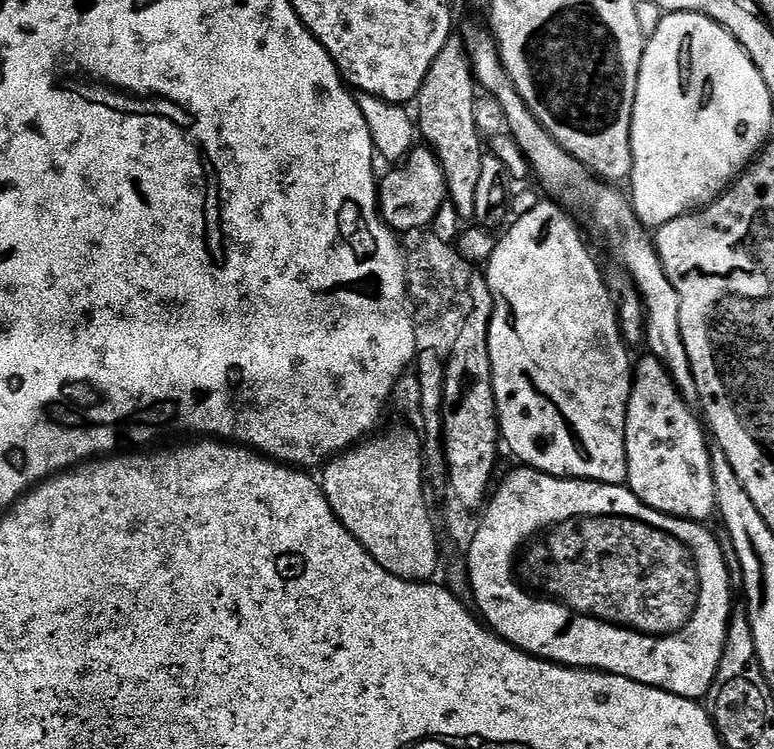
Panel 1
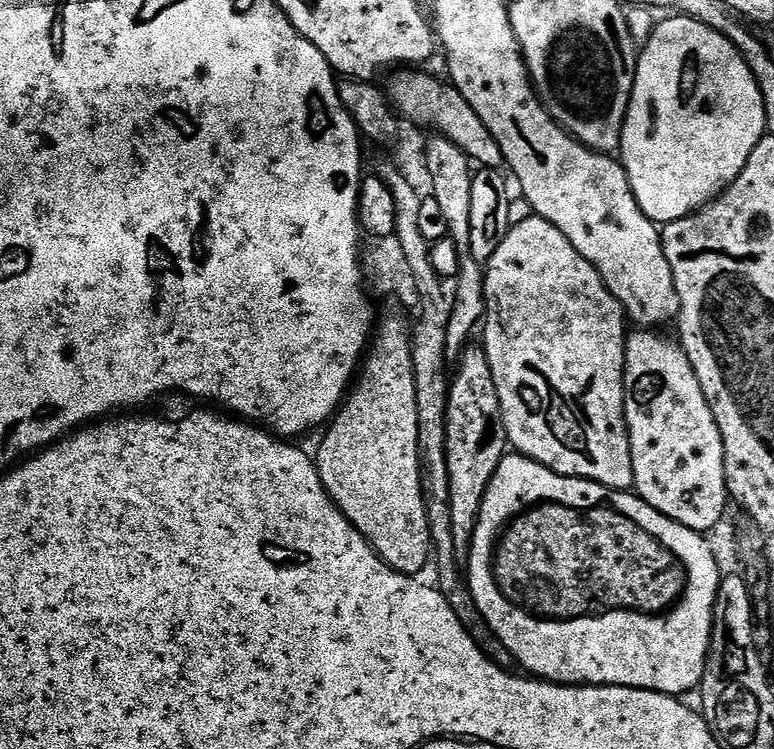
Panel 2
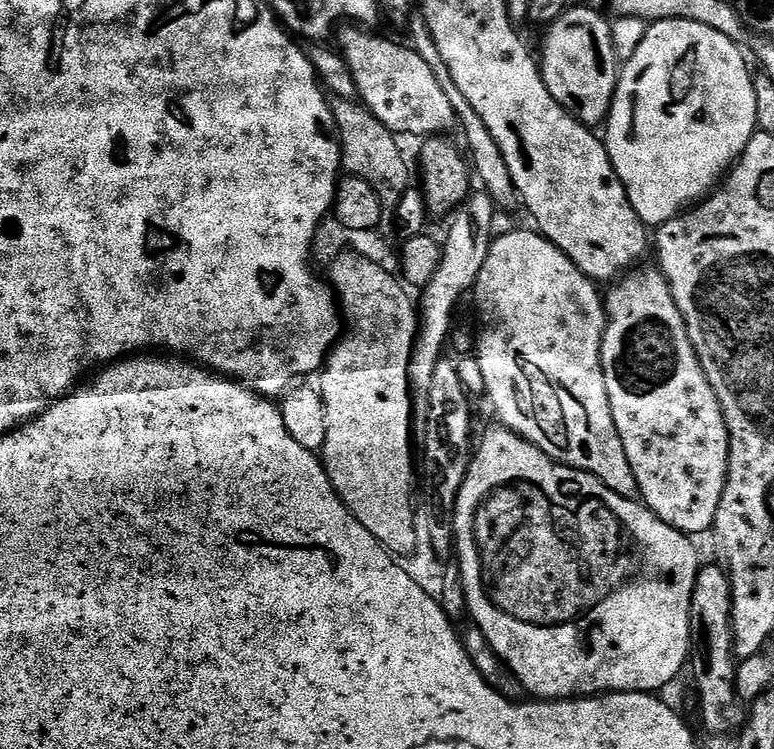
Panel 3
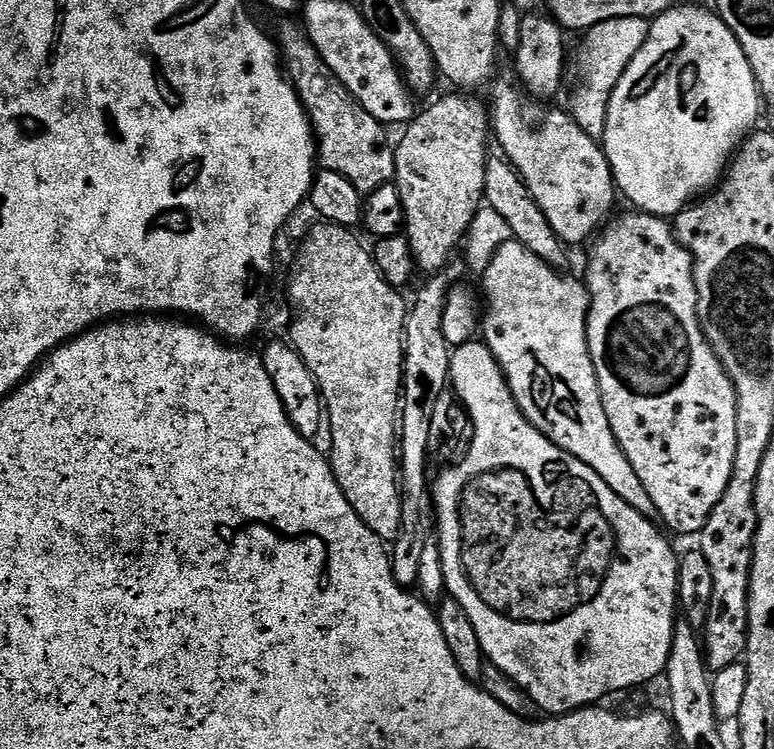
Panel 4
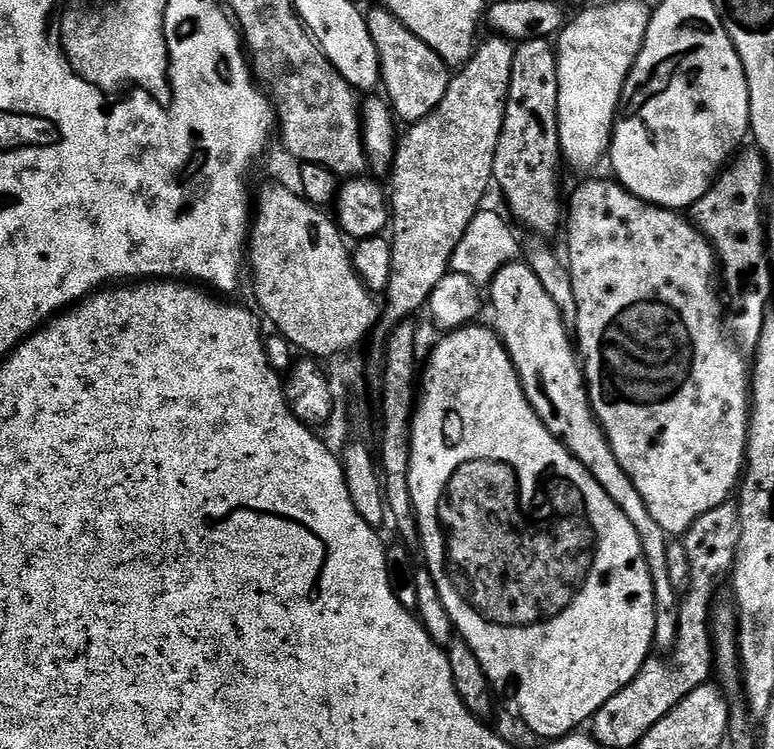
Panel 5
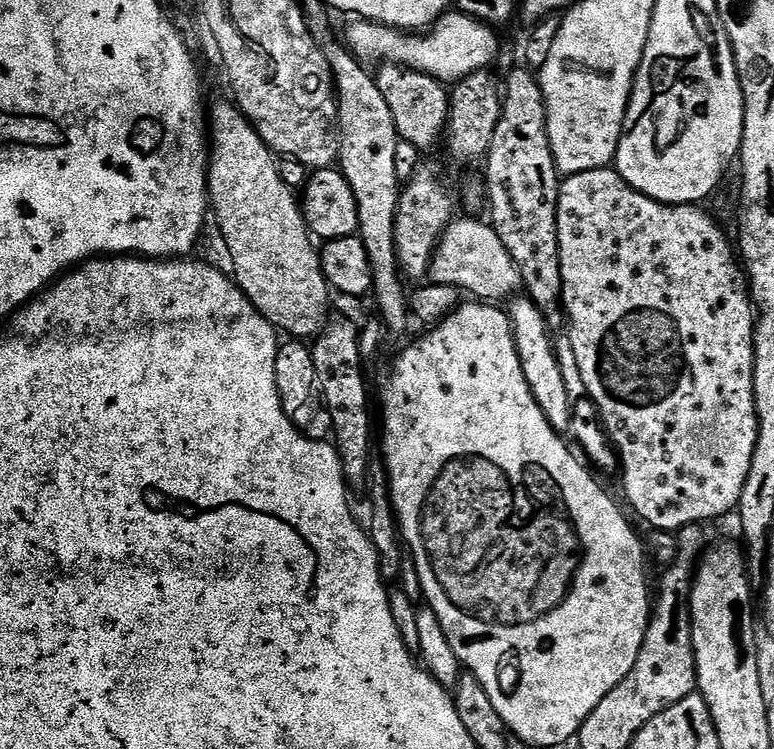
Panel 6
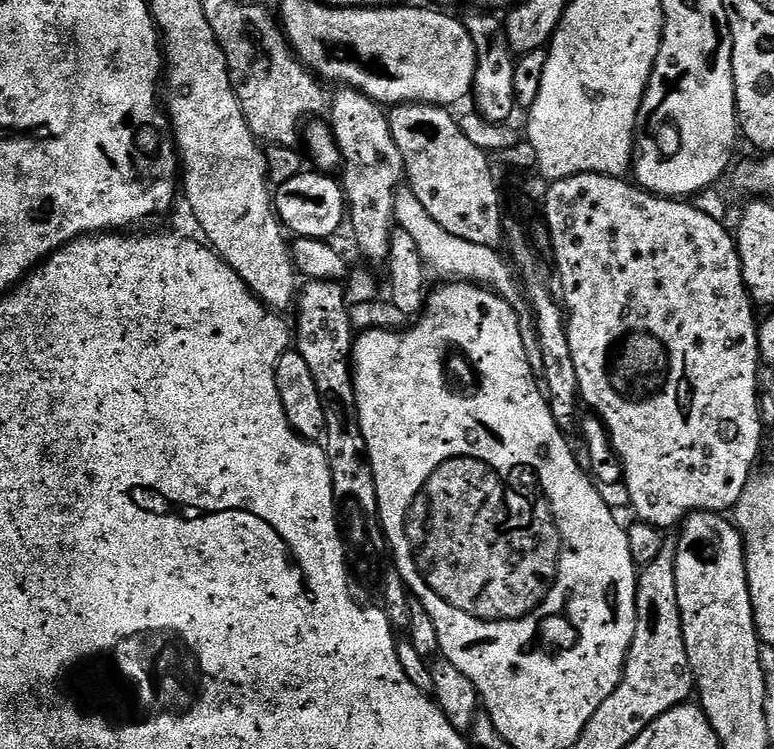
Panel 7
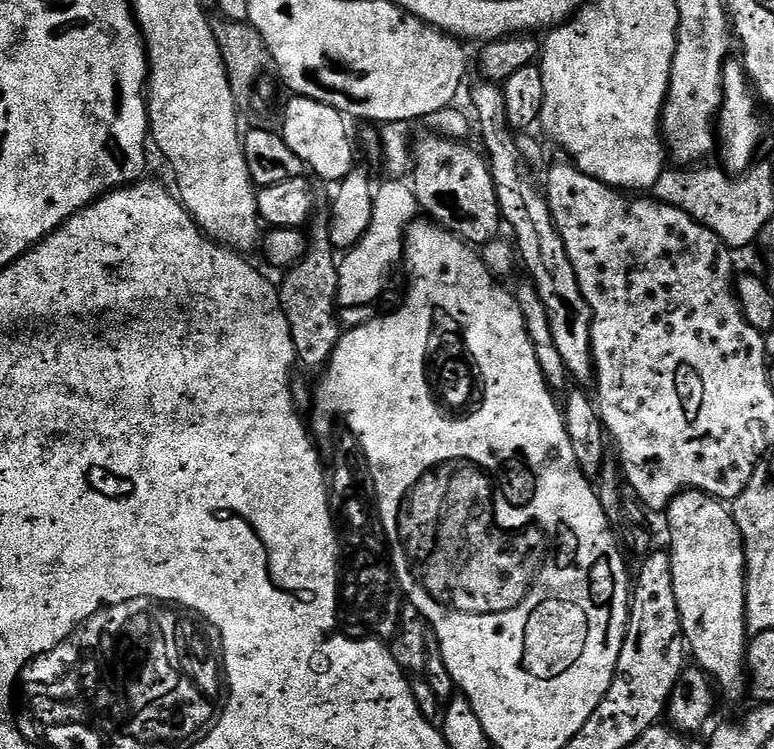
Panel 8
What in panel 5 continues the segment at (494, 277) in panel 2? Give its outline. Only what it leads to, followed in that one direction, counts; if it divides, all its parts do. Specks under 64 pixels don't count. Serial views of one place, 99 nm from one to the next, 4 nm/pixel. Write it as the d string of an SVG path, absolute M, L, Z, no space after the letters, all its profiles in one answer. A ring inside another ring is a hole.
M524 262L506 264L498 270L490 285L490 292L492 312L496 315L494 331L510 354L530 406L538 414L546 430L550 430L550 434L554 434L554 438L567 448L576 462L593 476L598 486L602 486L602 490L606 490L606 494L614 498L618 510L622 510L622 514L630 518L634 530L638 530L654 582L656 622L661 629L671 629L678 611L678 589L672 584L670 570L666 566L670 537L662 530L662 526L658 526L658 522L654 522L650 510L646 510L642 494L638 494L634 482L630 482L626 470L622 470L622 466L618 466L618 458L614 458L614 450L608 444L608 437L604 435L600 421L592 411L582 360L558 306L546 294L546 289L534 270Z

